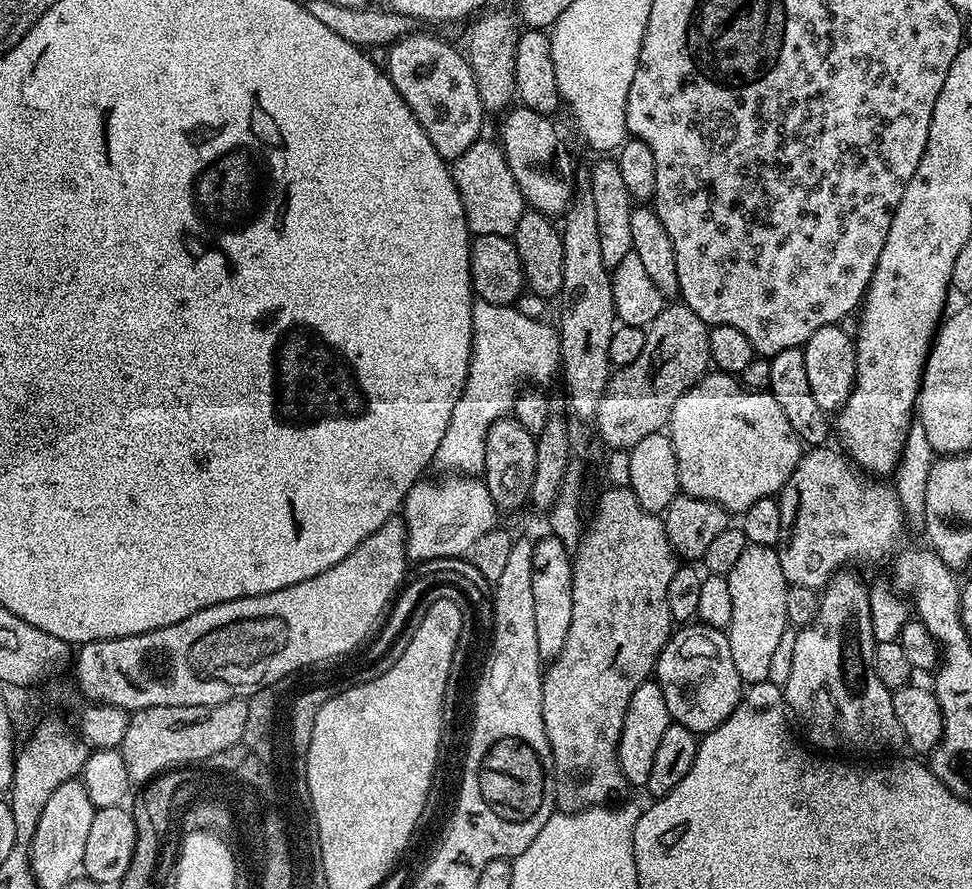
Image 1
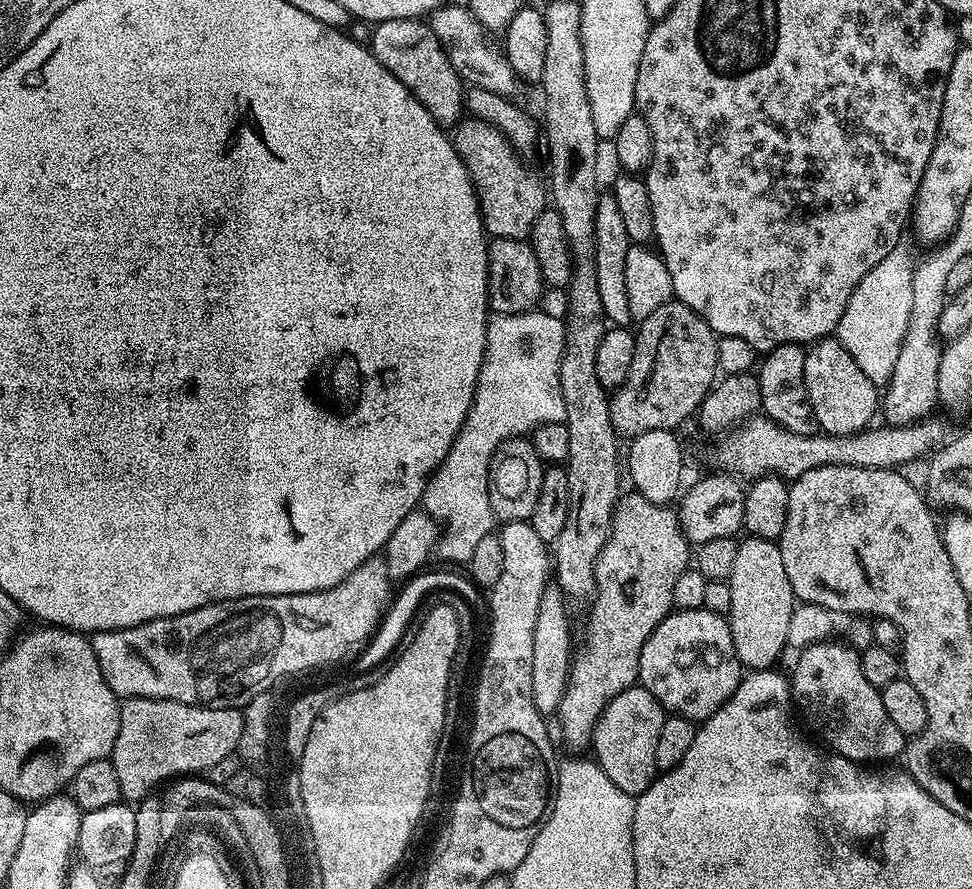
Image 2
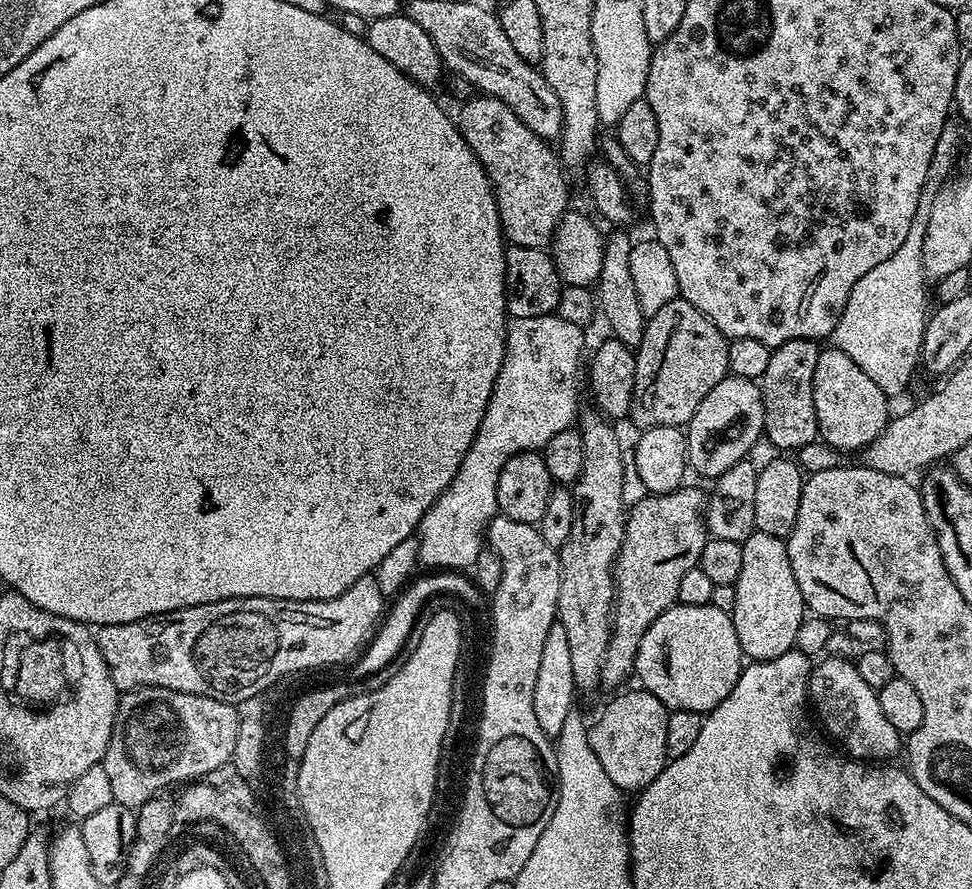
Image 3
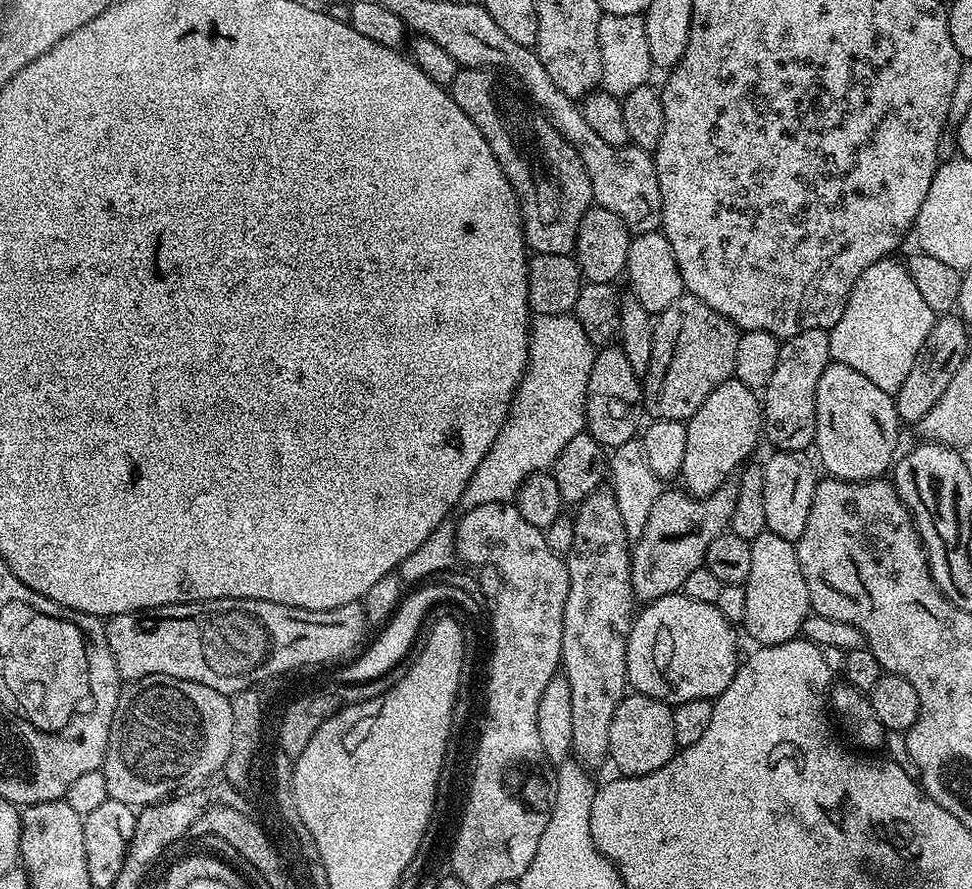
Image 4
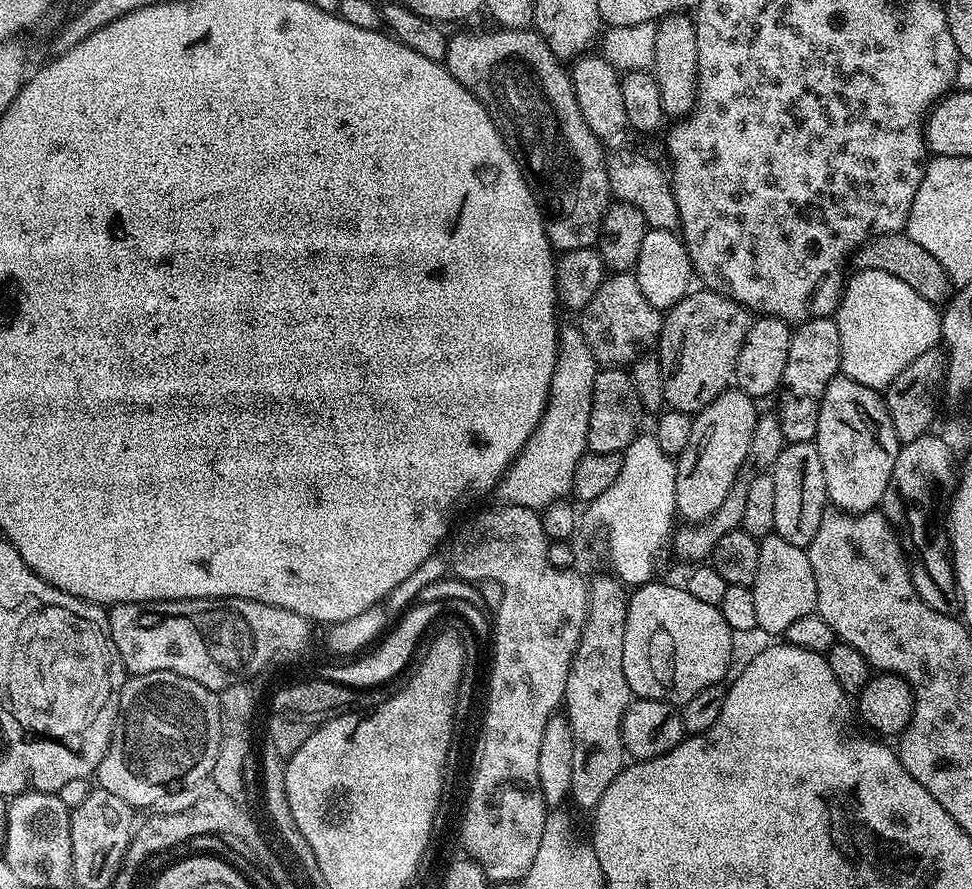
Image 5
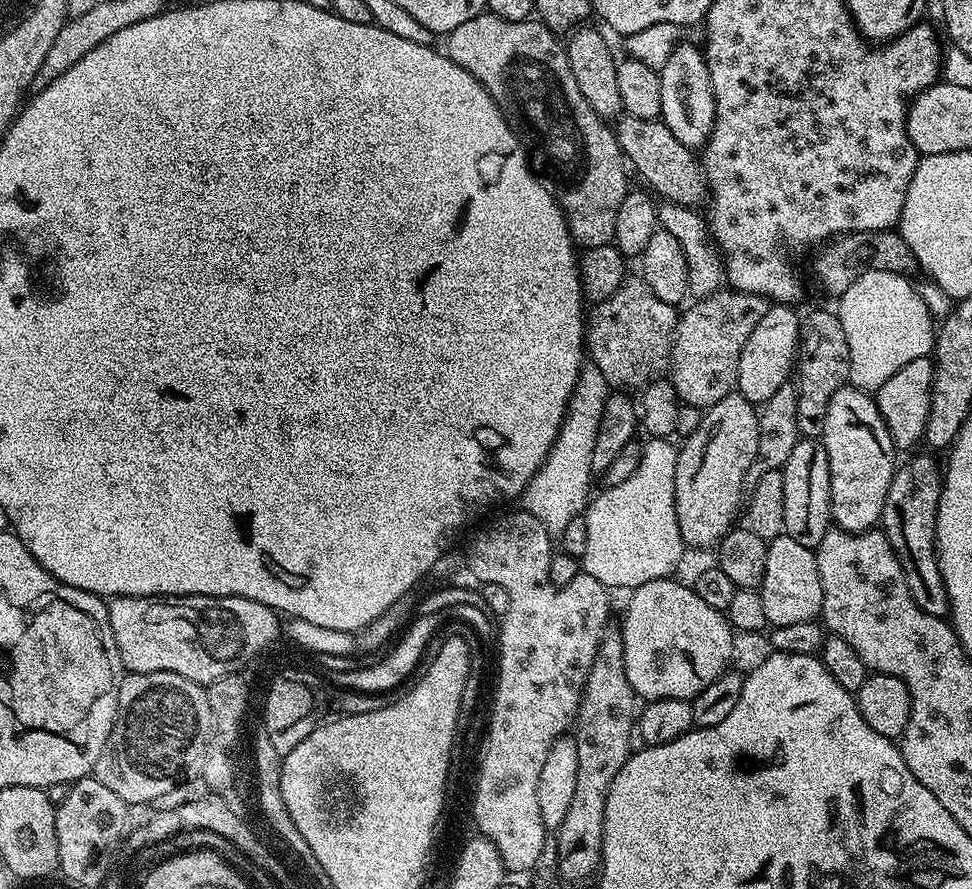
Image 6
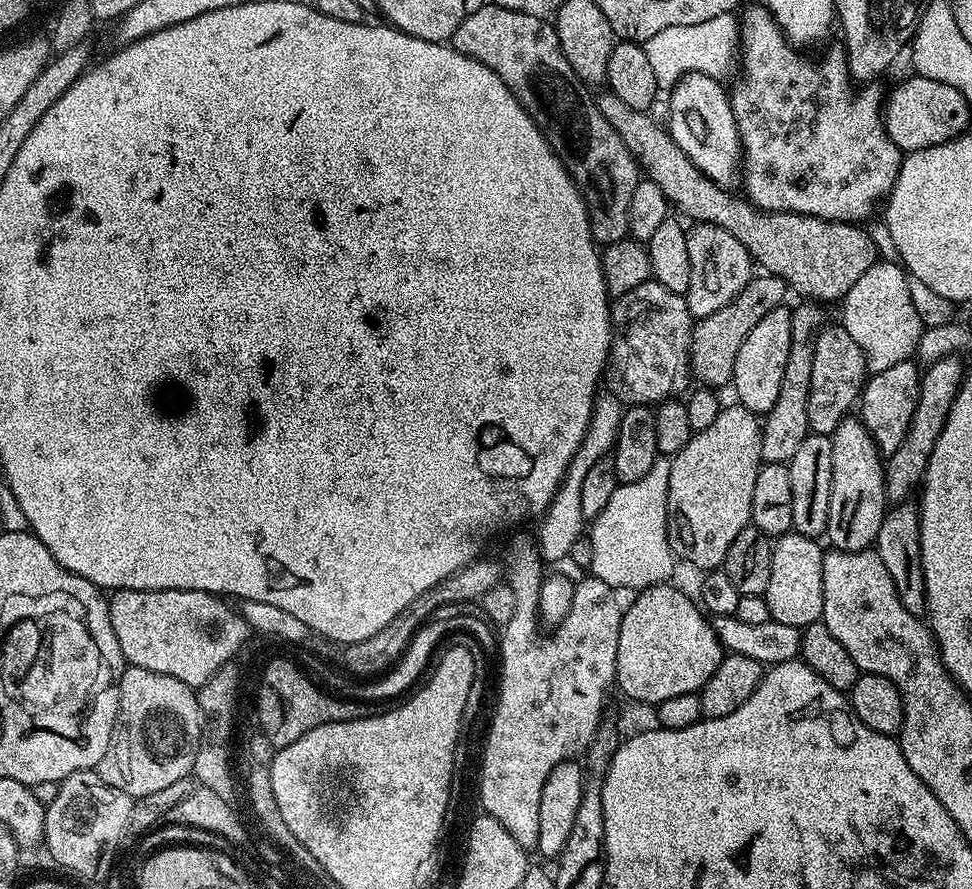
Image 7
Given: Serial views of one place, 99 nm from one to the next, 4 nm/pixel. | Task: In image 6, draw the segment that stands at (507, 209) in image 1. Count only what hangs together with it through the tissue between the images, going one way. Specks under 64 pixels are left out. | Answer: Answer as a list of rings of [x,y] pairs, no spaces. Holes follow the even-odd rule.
[[[485,10],[479,16],[470,18],[470,22],[462,22],[462,26],[447,33],[446,40],[446,54],[449,58],[462,66],[462,70],[472,74],[478,82],[482,82],[490,98],[494,98],[494,102],[508,119],[513,132],[536,147],[530,152],[531,167],[550,185],[564,212],[573,245],[587,250],[612,244],[618,206],[622,206],[622,198],[626,198],[630,191],[626,157],[620,151],[615,131],[604,118],[594,112],[578,90],[565,45],[556,41],[559,40],[557,33],[536,18],[507,20]]]

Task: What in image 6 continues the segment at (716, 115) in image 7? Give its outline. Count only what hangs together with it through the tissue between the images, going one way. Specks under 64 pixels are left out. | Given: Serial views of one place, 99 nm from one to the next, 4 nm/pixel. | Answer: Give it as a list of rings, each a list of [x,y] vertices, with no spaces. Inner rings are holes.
[[[677,43],[670,58],[666,58],[666,66],[662,66],[658,71],[662,82],[660,119],[664,121],[670,134],[678,138],[678,142],[693,150],[703,149],[716,124],[716,103],[703,51],[697,45],[695,48],[692,44]]]

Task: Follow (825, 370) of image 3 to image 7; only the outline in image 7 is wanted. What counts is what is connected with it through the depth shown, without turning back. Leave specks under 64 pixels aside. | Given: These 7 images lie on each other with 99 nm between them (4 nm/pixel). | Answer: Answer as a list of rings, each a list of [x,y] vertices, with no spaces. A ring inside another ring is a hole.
[[[845,418],[831,437],[832,485],[826,540],[838,552],[867,552],[875,545],[886,515],[882,457],[867,426],[859,418]]]

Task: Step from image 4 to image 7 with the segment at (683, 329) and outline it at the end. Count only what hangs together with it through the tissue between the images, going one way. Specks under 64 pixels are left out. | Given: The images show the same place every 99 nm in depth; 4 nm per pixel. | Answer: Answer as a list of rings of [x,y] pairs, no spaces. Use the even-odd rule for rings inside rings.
[[[767,274],[753,275],[752,281],[744,287],[732,301],[722,310],[714,310],[714,314],[701,316],[692,326],[692,370],[691,375],[700,379],[704,386],[727,385],[732,379],[734,358],[738,358],[738,350],[750,330],[754,330],[758,318],[766,318],[770,310],[781,307],[785,303],[784,295],[790,289],[782,278]]]

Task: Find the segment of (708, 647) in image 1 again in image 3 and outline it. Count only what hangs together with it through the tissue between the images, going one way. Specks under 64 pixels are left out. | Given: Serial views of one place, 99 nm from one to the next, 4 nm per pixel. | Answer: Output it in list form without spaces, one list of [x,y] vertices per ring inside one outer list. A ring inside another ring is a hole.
[[[675,603],[667,608],[642,634],[642,642],[638,646],[634,676],[641,680],[643,691],[654,694],[663,702],[665,708],[677,712],[690,710],[707,714],[715,710],[718,702],[722,702],[734,690],[742,671],[742,653],[738,634],[734,634],[734,622],[731,615],[718,610],[713,604],[706,606],[686,606]]]

